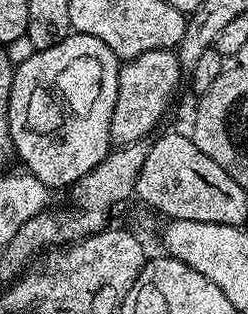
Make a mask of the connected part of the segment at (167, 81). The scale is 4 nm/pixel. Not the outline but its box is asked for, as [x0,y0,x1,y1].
[111,48,181,146]

